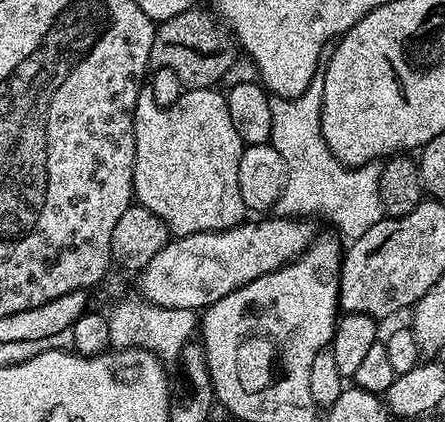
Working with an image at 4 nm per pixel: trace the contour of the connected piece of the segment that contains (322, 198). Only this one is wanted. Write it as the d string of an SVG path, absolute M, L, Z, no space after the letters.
M317 77L310 81L308 88L298 97L272 99L270 105L272 138L270 143L281 155L287 171L284 188L281 191L280 199L275 203L274 211L280 217L316 217L312 215L321 215L322 218L336 223L337 229L335 228L335 230L345 240L351 241L362 237L362 233L366 233L366 229L370 229L370 225L378 225L378 221L385 218L382 197L380 196L381 164L374 162L361 167L345 167L343 163L336 160L334 153L330 153L330 149L322 137L322 125L320 124L323 84L323 78Z

